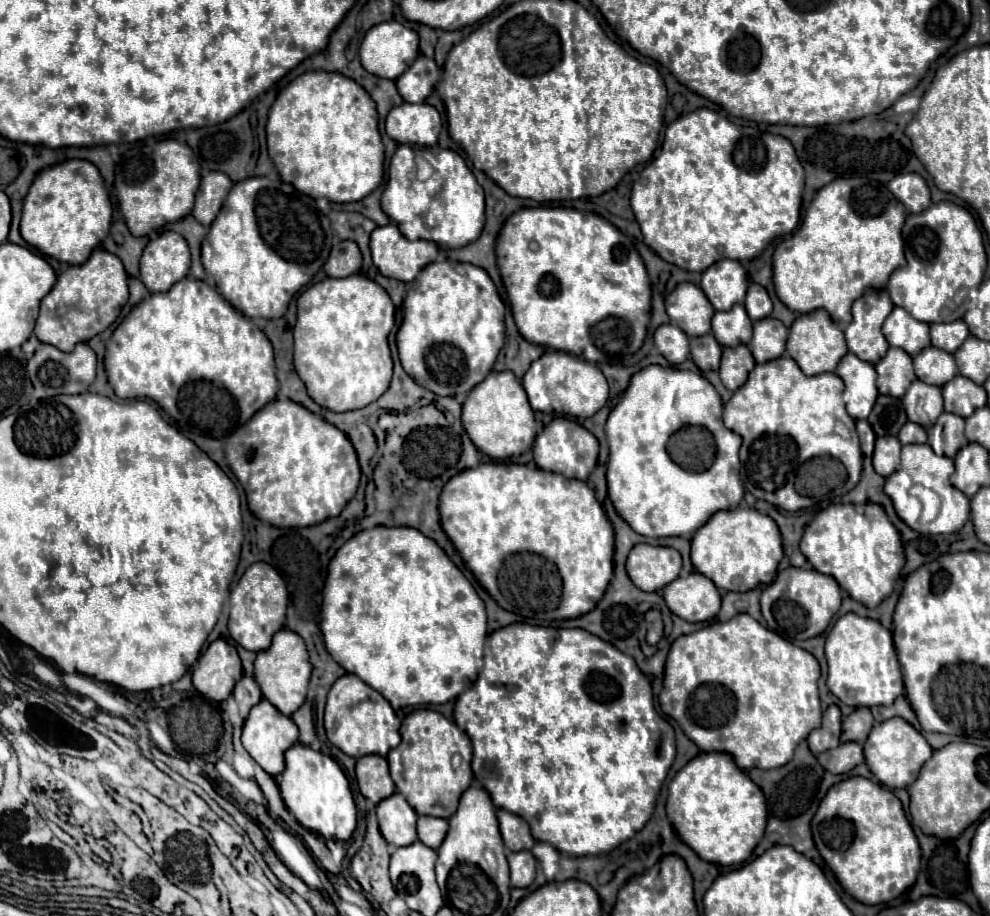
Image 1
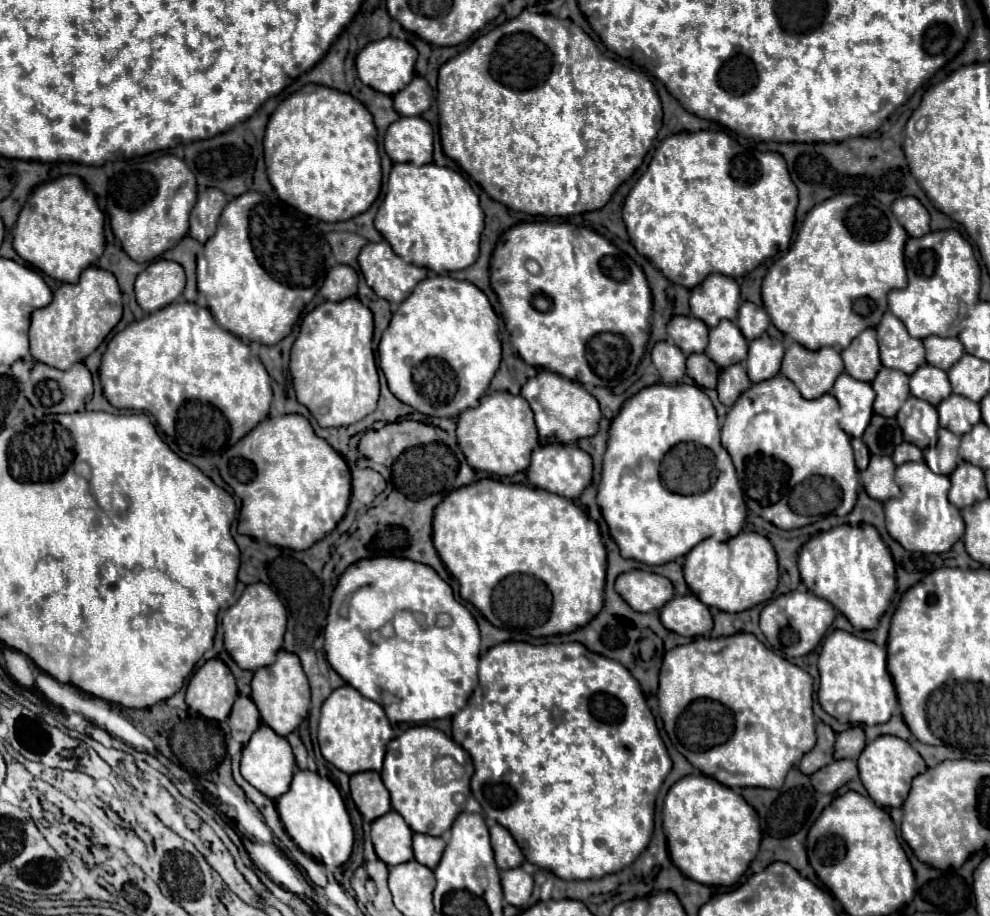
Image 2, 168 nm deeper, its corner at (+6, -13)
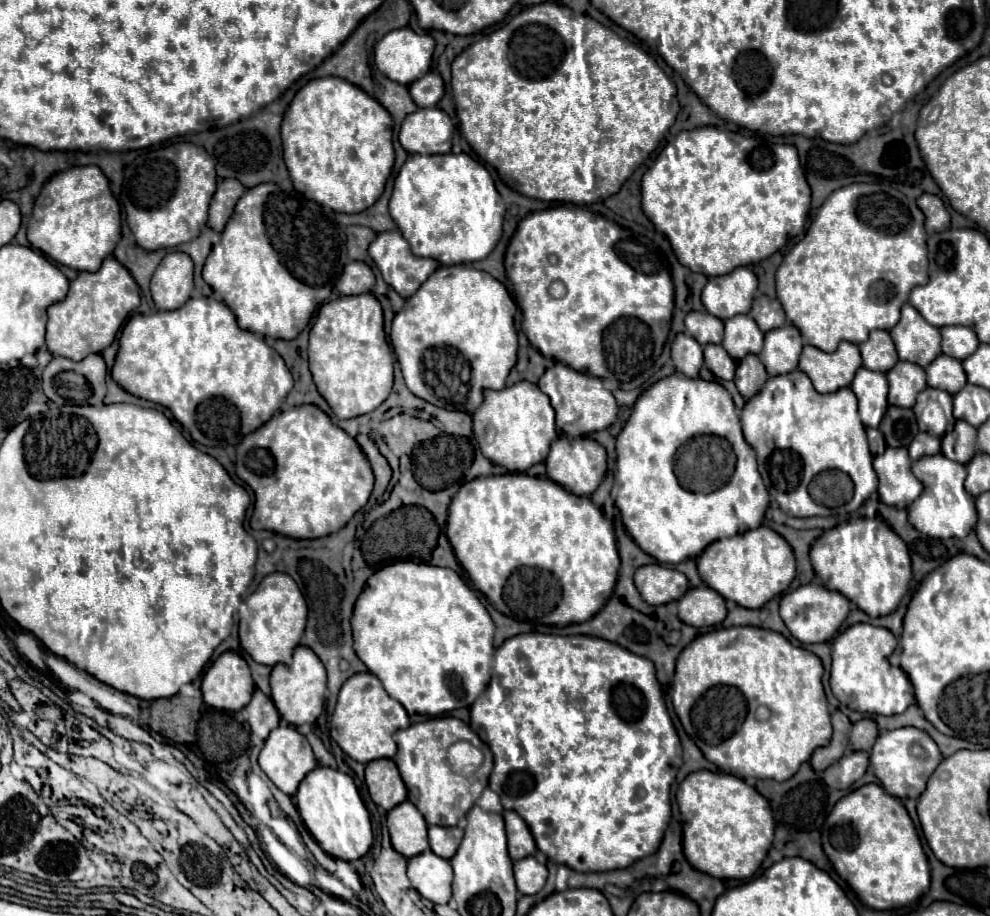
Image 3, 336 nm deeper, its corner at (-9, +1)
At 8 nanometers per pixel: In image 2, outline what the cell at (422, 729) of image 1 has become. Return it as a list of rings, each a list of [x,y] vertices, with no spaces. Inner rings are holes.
[[[412,726],[386,746],[382,780],[390,792],[392,808],[414,832],[442,836],[450,830],[454,818],[462,812],[462,804],[454,802],[454,794],[460,792],[464,796],[470,796],[472,772],[474,768],[470,756],[452,738],[432,726]],[[460,764],[466,768],[466,774]]]

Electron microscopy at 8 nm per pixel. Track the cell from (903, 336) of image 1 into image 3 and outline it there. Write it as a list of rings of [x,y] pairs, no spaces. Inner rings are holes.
[[[903,304],[901,320],[891,330],[891,338],[895,342],[899,360],[913,362],[923,368],[941,354],[939,328],[923,320],[923,316],[911,304]]]

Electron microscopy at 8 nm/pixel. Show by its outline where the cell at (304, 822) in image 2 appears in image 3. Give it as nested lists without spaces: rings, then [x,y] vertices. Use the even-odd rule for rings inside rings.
[[[317,766],[313,772],[309,772],[303,778],[303,784],[299,784],[299,790],[293,796],[293,800],[295,806],[299,808],[305,826],[313,834],[315,842],[329,856],[349,862],[349,860],[363,858],[369,852],[373,844],[371,818],[351,776],[333,768]]]

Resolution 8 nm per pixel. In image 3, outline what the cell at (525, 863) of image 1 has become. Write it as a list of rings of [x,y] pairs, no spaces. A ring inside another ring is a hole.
[[[527,856],[523,860],[515,862],[515,882],[519,894],[537,894],[547,880],[547,868],[539,864],[533,856]]]

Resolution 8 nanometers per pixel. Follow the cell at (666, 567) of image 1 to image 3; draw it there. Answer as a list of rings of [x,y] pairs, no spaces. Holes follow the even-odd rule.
[[[651,564],[637,568],[635,586],[647,604],[661,606],[679,600],[679,596],[687,592],[689,580],[679,570],[661,564]]]

